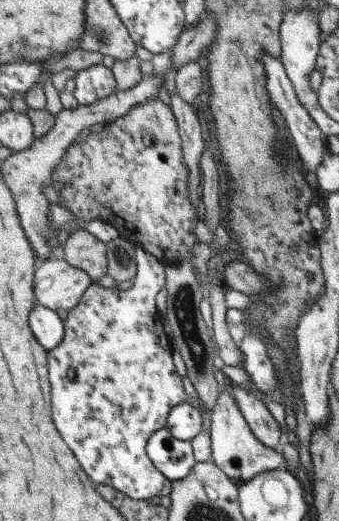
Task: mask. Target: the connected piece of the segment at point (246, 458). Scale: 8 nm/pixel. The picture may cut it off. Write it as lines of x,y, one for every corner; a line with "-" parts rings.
228,381
224,385
224,390
220,392
217,405
213,407
211,413
210,438
212,441
213,460
234,482
247,483
254,480
260,473
285,469
288,459
282,453
278,453
269,446
263,445
249,427
245,415
239,409
236,396
232,392
232,385

